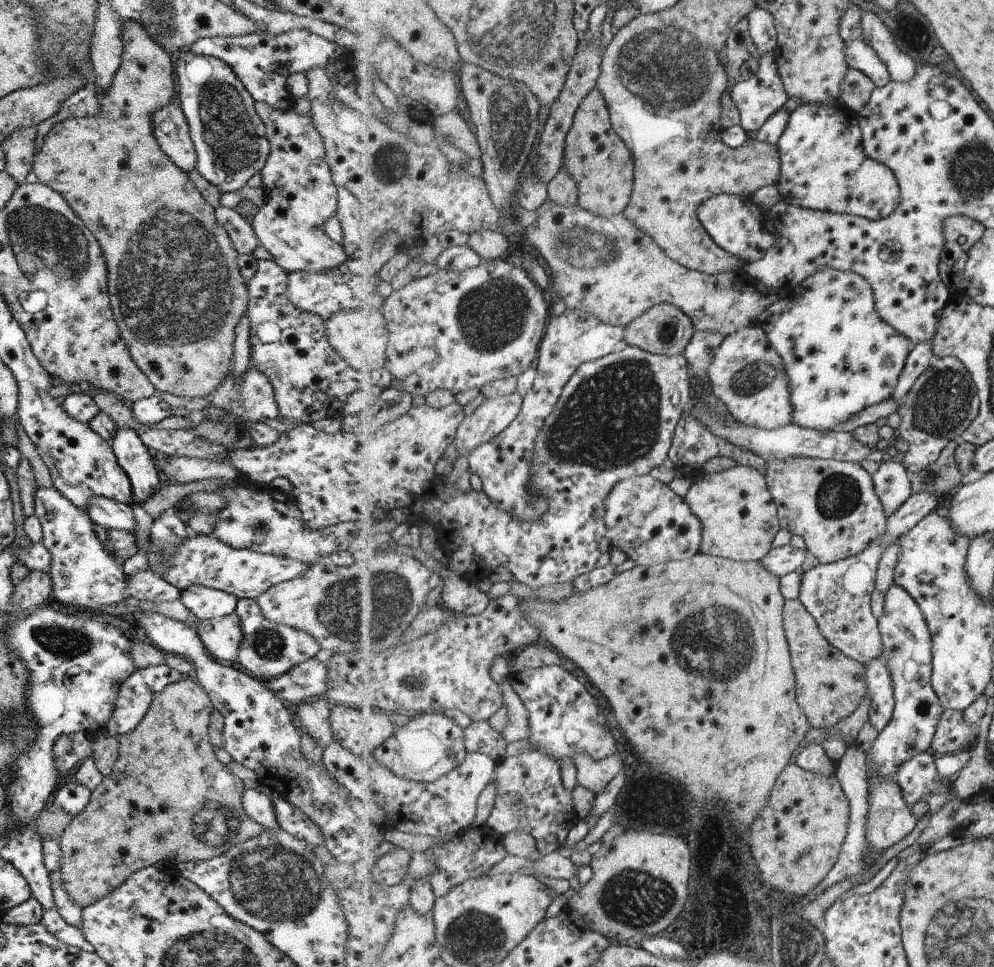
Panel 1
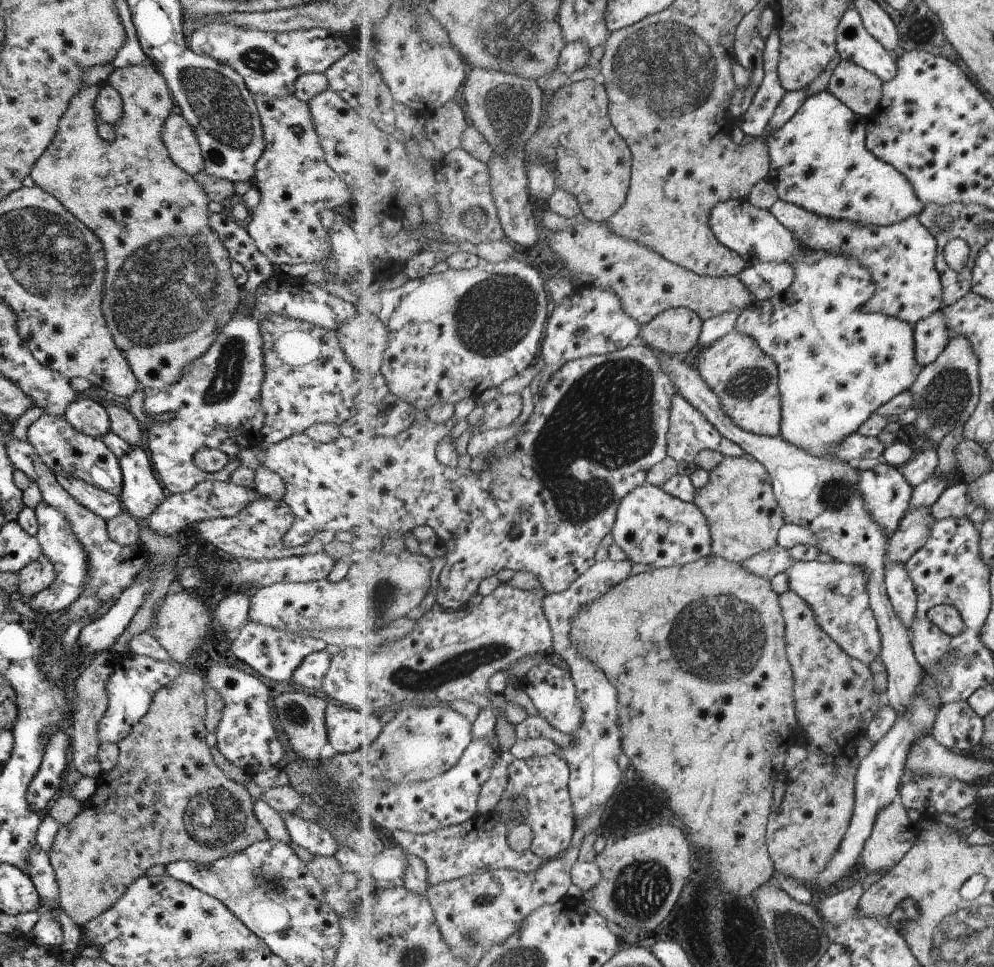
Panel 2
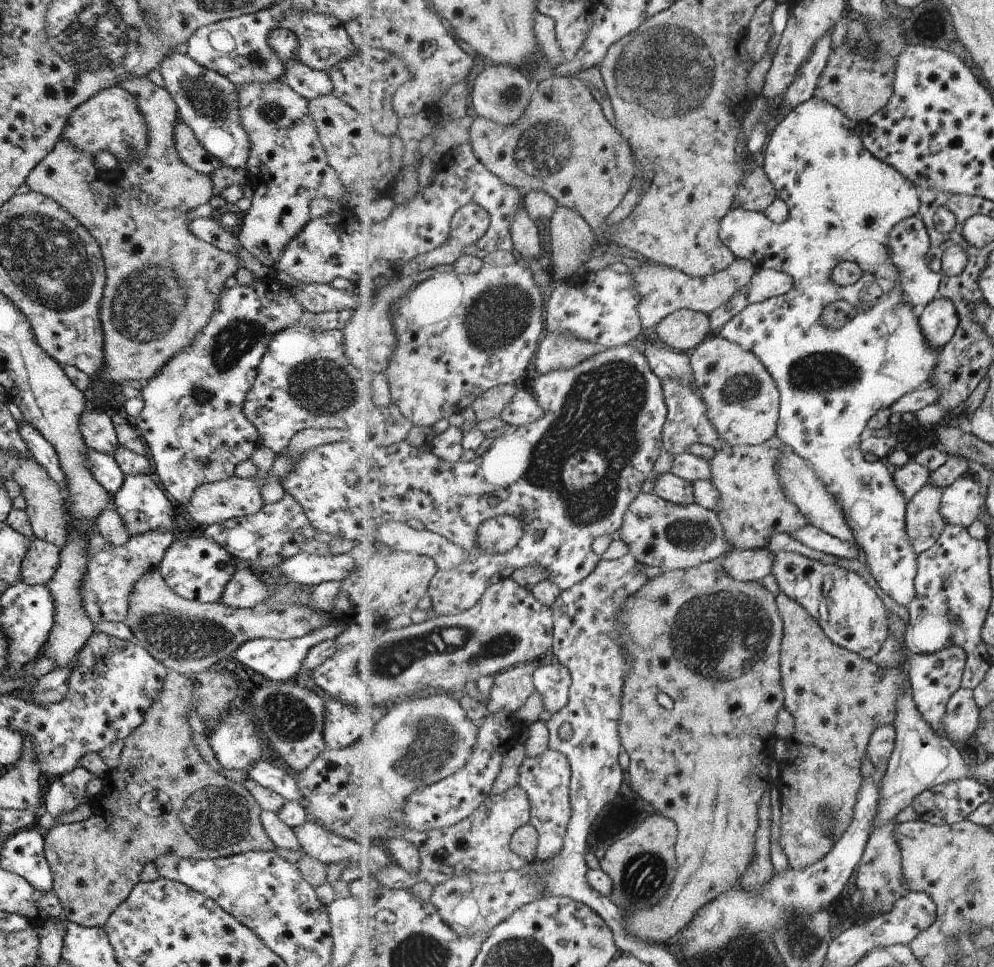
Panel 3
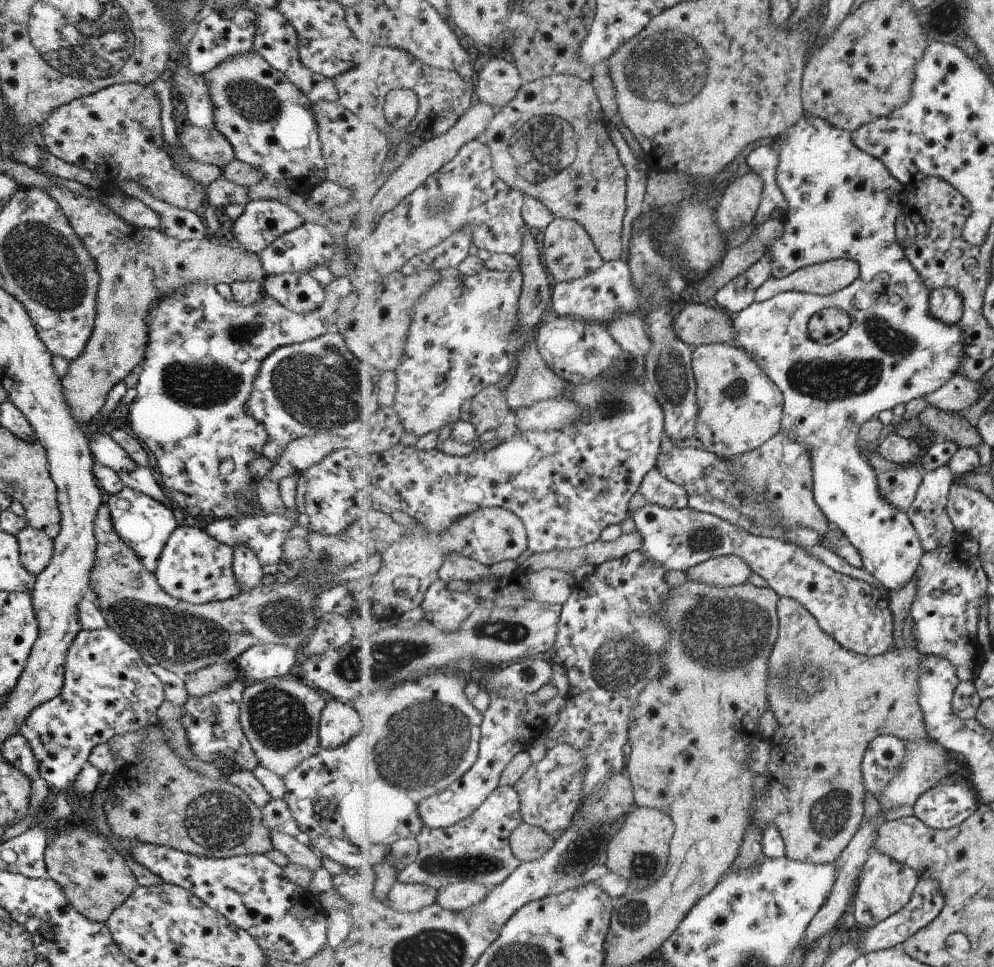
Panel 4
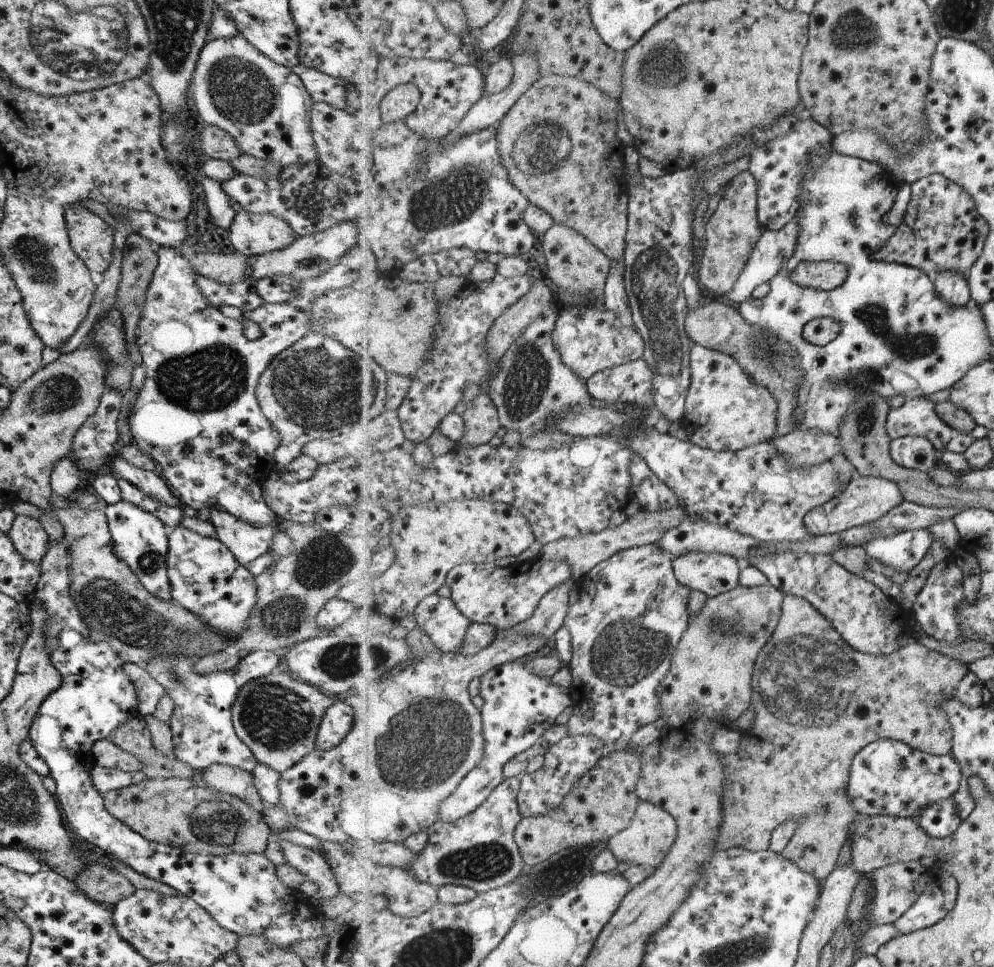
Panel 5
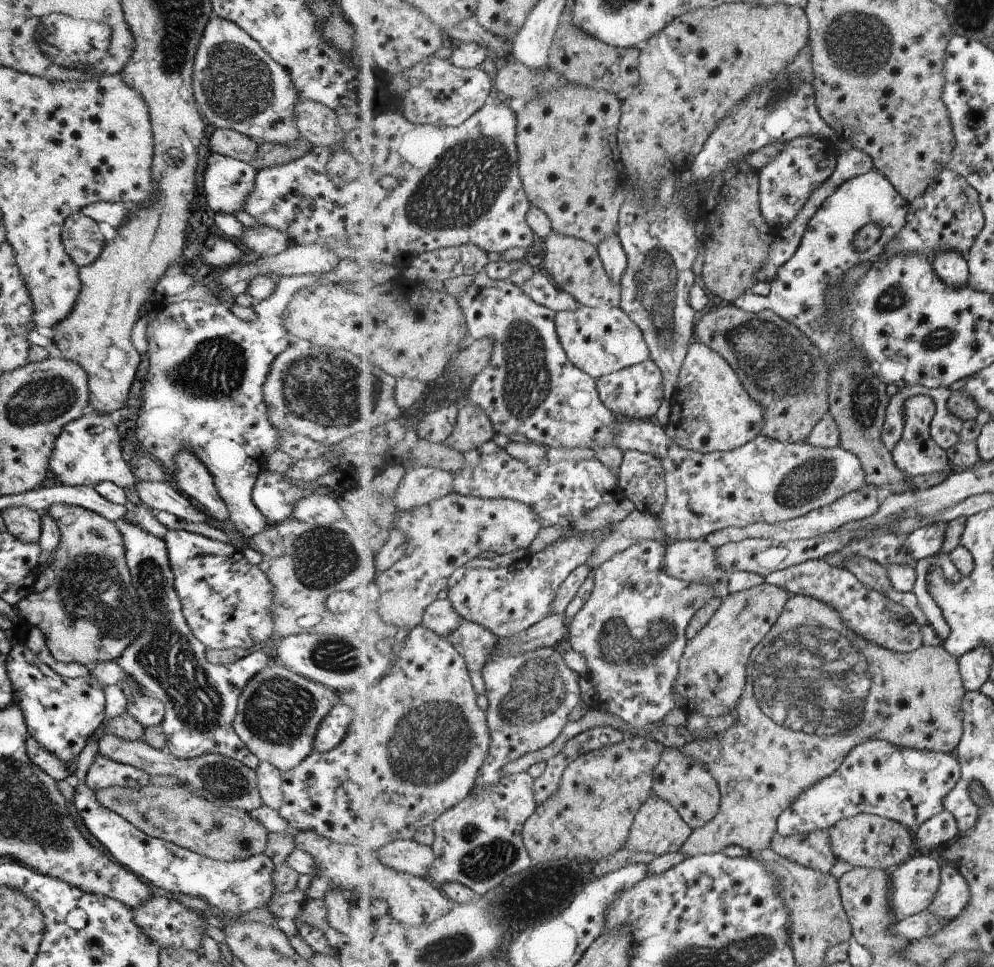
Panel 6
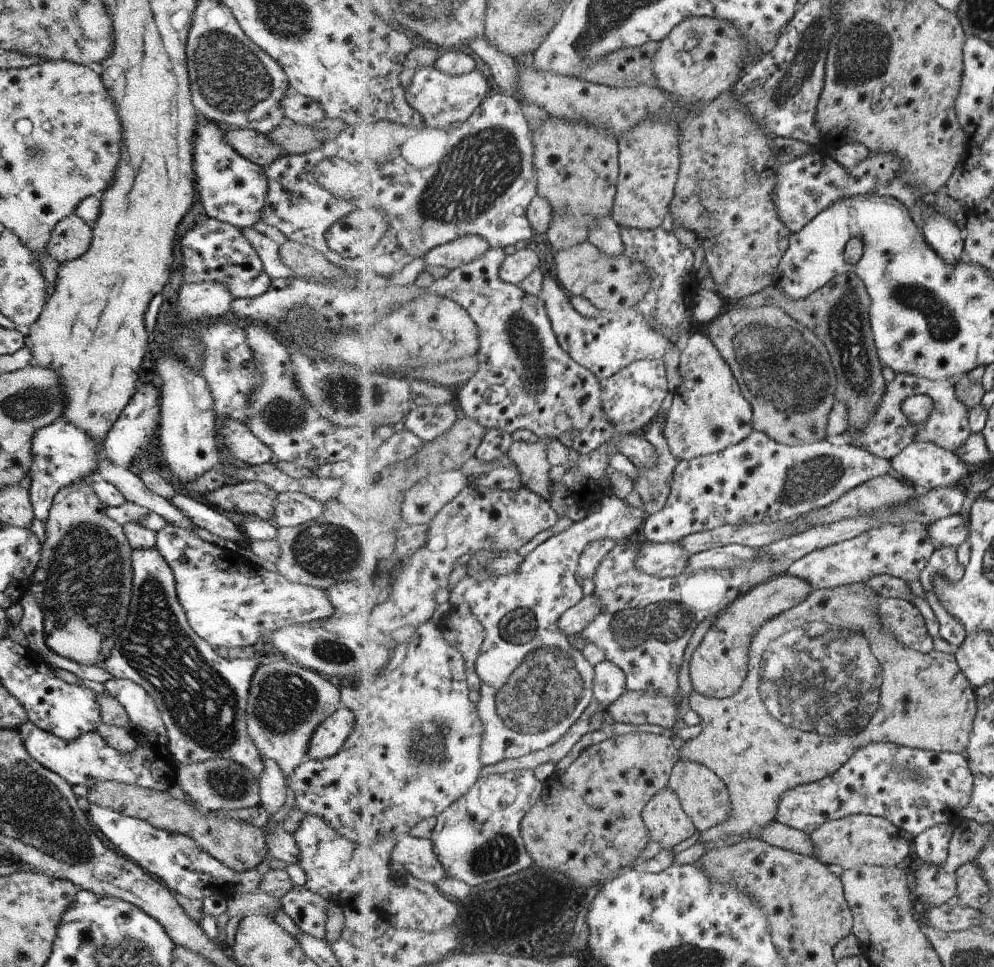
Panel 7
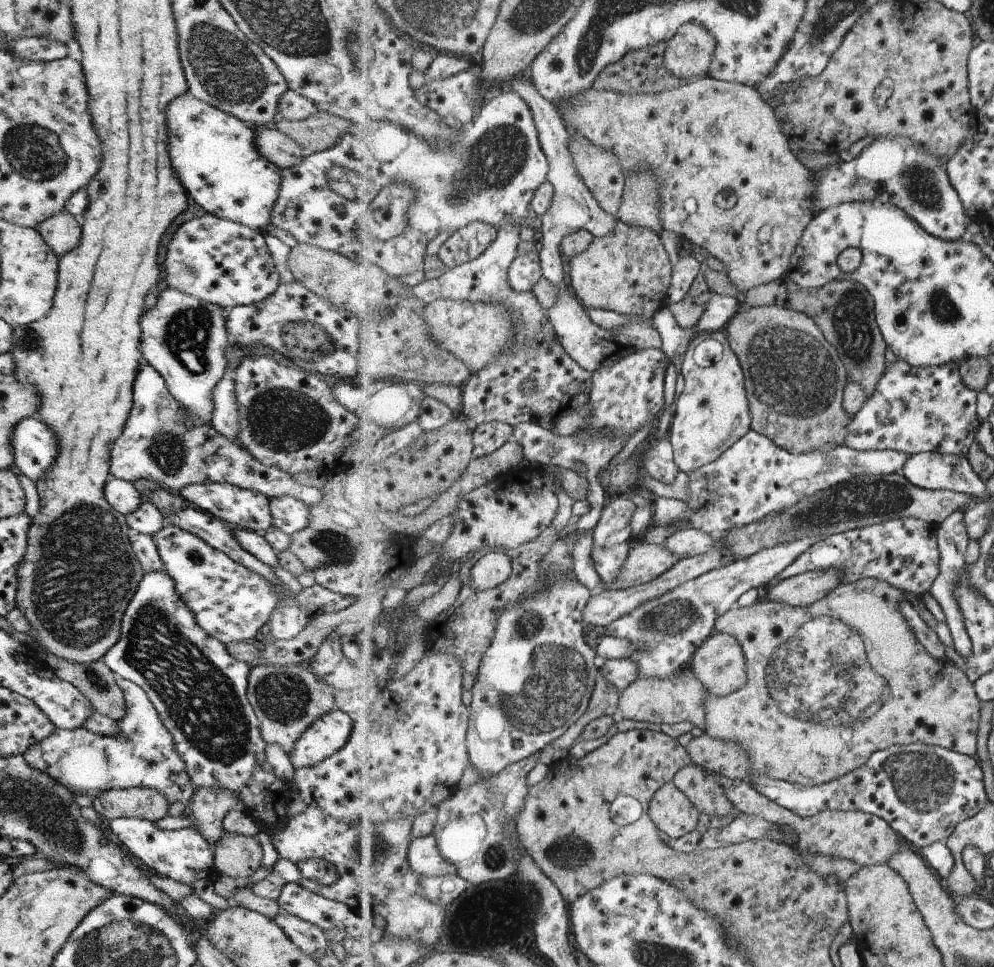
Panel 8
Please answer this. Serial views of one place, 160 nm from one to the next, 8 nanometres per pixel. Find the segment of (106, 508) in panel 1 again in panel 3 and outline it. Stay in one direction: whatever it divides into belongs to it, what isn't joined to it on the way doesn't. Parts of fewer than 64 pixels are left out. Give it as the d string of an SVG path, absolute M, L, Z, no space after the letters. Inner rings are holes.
M25 420L16 424L16 429L31 458L47 471L50 478L60 486L60 492L64 494L64 472L59 466L53 447Z

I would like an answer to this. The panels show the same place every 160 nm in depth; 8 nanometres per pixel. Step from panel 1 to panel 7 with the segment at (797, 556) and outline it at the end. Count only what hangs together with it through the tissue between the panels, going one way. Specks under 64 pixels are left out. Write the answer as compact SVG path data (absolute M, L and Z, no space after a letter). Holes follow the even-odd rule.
M649 541L639 546L636 565L651 576L676 577L687 572L691 554L679 542L658 543Z

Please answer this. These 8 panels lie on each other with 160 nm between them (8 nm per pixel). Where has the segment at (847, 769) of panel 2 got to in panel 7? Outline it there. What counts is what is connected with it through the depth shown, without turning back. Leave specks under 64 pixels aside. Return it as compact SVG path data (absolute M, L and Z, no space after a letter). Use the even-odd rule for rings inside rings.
M866 582L855 583L830 589L814 589L814 591L801 603L785 612L782 612L774 619L768 620L763 627L757 631L753 639L749 653L748 677L745 678L744 686L733 696L726 699L711 698L701 694L697 689L692 689L689 696L689 705L699 713L702 718L703 732L696 738L685 742L680 746L680 758L685 761L693 761L708 766L717 773L727 784L734 813L719 826L702 831L699 841L703 841L709 849L721 846L722 842L732 834L738 834L748 839L761 837L769 844L793 852L800 852L804 855L813 855L818 858L815 845L811 837L799 829L784 825L775 820L778 815L778 804L781 795L792 788L814 783L825 777L835 774L849 759L863 746L869 743L895 743L913 749L929 750L933 752L947 752L964 755L969 747L969 738L973 733L973 722L977 717L977 697L975 688L965 676L957 662L955 655L937 651L934 649L929 653L921 653L911 648L905 648L895 636L883 632L881 624L881 596Z

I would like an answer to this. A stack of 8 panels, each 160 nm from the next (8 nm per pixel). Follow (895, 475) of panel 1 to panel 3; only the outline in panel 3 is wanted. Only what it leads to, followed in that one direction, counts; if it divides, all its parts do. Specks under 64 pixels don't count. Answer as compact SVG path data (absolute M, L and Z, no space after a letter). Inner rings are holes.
M813 97L807 102L796 106L789 111L788 115L777 124L771 135L765 151L760 156L762 166L767 176L772 180L773 186L776 188L779 199L784 200L790 206L790 217L782 223L773 222L764 212L749 211L747 209L737 209L733 207L728 215L720 222L720 235L724 243L733 251L733 254L740 259L747 259L751 262L759 262L759 266L765 266L767 260L767 250L769 250L769 266L771 269L786 272L794 279L794 288L786 295L773 297L760 303L750 303L743 312L740 312L734 319L731 319L721 330L719 334L728 341L740 344L741 348L747 349L769 369L769 372L776 380L777 386L780 388L780 423L778 424L779 438L800 457L803 457L810 467L816 472L816 475L824 482L825 488L836 496L837 500L844 508L845 516L848 518L853 532L856 534L856 542L858 546L865 552L866 560L870 564L870 570L880 588L895 602L908 606L916 595L916 576L919 571L920 553L912 545L912 541L908 535L906 514L908 511L908 498L897 488L896 480L892 475L892 468L886 462L867 462L865 452L862 450L863 438L866 436L868 424L871 418L875 416L881 409L892 408L892 406L905 395L914 393L925 385L930 385L932 376L938 366L938 360L942 350L936 349L928 341L925 336L923 327L920 323L920 317L914 311L914 306L906 299L902 286L902 276L900 270L894 263L891 256L892 248L890 247L889 234L892 234L893 228L907 217L915 217L919 214L921 206L921 189L916 184L905 178L893 165L887 161L876 157L869 149L864 147L864 140L861 136L862 125L857 121L851 120L840 108L832 105L829 101L824 101ZM845 260L855 262L864 272L862 278L851 286L841 287L837 283L833 286L831 282L831 270L837 266L839 262ZM849 301L851 304L859 308L859 314L849 324L840 329L830 329L824 325L824 310L834 302Z

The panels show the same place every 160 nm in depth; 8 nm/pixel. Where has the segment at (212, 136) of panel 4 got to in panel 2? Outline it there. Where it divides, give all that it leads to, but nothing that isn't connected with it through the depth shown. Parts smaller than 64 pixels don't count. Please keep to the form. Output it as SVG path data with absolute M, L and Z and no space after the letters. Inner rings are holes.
M177 111L172 112L163 123L162 141L169 158L187 174L202 172L204 162L192 128Z

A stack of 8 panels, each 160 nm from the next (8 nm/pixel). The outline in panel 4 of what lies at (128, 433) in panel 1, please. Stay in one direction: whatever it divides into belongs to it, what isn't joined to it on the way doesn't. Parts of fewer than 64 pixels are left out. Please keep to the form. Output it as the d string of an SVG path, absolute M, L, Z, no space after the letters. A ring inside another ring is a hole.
M123 487L117 494L109 495L106 507L116 535L136 554L141 566L153 573L165 541L176 527L171 508L127 487Z

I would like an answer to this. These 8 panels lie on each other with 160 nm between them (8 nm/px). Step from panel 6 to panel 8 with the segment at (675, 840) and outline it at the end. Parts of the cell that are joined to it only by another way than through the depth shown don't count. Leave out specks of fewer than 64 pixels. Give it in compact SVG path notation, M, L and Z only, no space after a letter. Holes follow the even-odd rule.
M673 781L657 790L649 810L657 828L672 841L690 834L699 826L699 813Z

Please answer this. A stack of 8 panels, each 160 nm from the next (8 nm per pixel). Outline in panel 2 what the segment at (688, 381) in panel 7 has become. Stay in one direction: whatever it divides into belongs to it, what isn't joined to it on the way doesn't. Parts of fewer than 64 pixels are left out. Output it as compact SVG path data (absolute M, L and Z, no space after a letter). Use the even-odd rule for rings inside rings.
M735 330L726 334L712 347L700 351L698 370L721 399L725 416L739 428L761 436L780 436L782 423L780 370L776 362L761 350L752 337Z

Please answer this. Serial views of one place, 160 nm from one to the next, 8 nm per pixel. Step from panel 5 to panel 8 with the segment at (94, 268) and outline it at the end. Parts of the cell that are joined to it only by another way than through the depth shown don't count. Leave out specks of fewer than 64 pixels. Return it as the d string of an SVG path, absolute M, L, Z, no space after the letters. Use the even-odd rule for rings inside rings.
M66 211L59 212L43 220L36 228L41 240L57 258L71 252L79 240L79 219Z

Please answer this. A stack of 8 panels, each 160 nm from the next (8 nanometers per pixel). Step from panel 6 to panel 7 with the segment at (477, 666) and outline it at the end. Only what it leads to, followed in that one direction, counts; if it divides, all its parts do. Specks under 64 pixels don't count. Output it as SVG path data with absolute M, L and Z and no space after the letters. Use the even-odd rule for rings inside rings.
M469 603L452 608L449 616L440 623L445 640L461 651L468 667L468 684L479 692L482 680L477 672L477 661L486 639L486 628L472 611Z

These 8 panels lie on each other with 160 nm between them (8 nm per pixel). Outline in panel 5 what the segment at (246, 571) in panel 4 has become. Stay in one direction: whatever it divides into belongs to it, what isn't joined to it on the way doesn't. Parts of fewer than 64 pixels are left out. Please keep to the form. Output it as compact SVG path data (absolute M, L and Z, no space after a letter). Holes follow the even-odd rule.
M213 506L207 508L206 514L207 520L215 528L216 539L243 568L249 568L251 561L267 553L273 534L282 529L277 521L266 526L252 526Z

